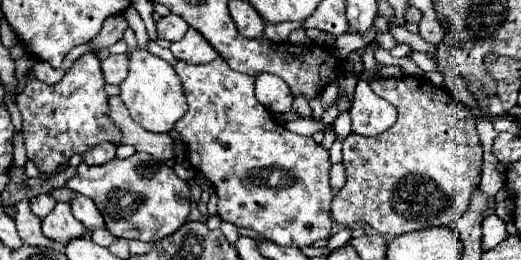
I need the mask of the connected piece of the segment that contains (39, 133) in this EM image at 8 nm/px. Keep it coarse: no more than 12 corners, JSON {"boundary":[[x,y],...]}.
{"boundary":[[101,63],[17,95],[27,159],[51,173],[115,141]]}

